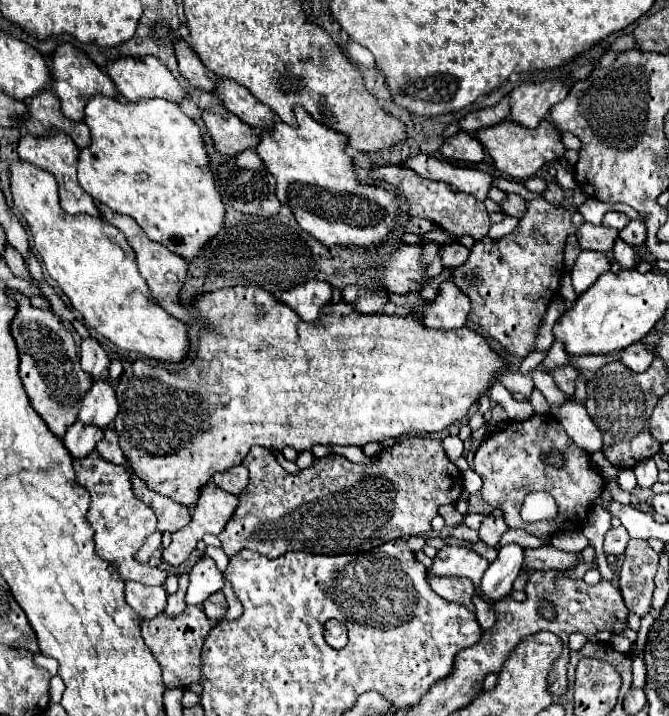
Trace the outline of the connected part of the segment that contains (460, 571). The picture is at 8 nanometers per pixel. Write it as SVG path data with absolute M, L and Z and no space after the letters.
M444 546L428 568L428 576L466 576L478 588L488 564L486 558L464 546Z

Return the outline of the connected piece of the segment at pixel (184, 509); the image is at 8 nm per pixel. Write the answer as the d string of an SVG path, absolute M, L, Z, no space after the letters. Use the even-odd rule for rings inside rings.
M132 476L132 488L134 494L146 502L148 506L154 508L156 518L158 518L158 530L160 532L176 532L180 528L184 528L184 524L190 522L192 518L192 508L188 506L180 506L176 502L172 502L170 498L152 492L144 482L140 482L136 476Z

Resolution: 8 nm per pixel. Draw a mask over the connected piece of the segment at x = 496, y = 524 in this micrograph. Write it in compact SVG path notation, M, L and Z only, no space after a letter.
M488 516L480 526L480 540L486 542L488 546L498 546L498 542L506 530L508 530L508 526L506 526L504 518Z

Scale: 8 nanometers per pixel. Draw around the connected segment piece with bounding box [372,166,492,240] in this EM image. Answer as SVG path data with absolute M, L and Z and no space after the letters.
M404 166L374 168L372 170L372 180L374 182L388 182L388 184L394 184L398 190L402 190L406 200L408 200L412 216L428 218L438 228L448 230L448 232L452 232L456 236L470 234L474 240L482 240L482 238L488 236L488 230L490 230L492 222L490 222L490 216L488 216L484 204L480 200L476 200L474 196L468 196L468 194L452 188L446 182L436 182L436 180L422 178L420 174L416 174L414 170L404 168Z

